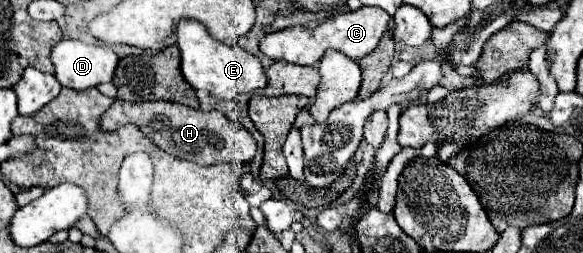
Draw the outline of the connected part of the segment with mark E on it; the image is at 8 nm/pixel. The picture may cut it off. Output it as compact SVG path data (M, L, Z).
M180 19L176 27L178 47L182 53L182 75L194 87L208 91L218 99L236 99L240 93L254 93L266 87L262 63L240 45L226 45L208 35L208 29L192 19Z

